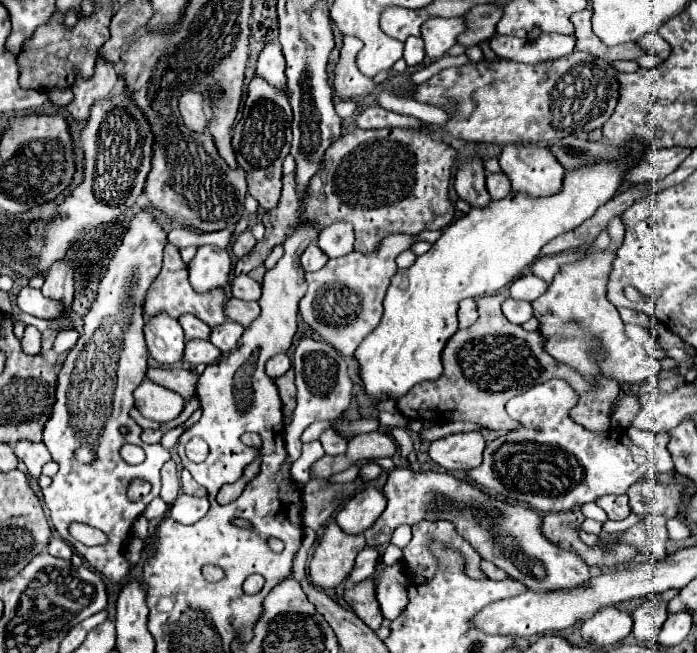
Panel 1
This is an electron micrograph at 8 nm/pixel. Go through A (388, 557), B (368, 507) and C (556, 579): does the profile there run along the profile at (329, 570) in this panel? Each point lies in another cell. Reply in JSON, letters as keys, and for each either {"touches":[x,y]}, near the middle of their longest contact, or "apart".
{"A":"apart","B":{"touches":[343,529]},"C":{"touches":[365,539]}}

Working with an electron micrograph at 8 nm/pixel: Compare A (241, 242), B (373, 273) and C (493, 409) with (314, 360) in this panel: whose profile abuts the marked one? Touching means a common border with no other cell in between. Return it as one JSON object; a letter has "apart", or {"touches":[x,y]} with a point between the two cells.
{"A":"apart","B":{"touches":[334,347]},"C":"apart"}

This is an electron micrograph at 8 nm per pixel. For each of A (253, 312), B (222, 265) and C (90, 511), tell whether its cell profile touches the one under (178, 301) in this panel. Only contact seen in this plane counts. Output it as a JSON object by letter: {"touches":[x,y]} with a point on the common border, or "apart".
{"A":{"touches":[225,310]},"B":{"touches":[193,287]},"C":{"touches":[152,281]}}

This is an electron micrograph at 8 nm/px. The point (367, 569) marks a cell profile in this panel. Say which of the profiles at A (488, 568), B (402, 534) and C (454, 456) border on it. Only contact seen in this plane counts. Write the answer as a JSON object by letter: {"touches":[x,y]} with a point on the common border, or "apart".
{"A":"apart","B":"apart","C":"apart"}

